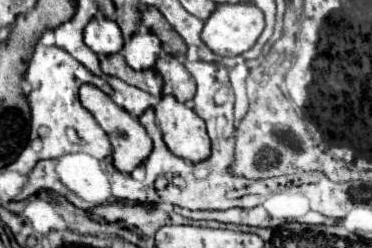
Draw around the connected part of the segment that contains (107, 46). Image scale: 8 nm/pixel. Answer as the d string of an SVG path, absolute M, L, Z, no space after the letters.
M93 17L85 27L85 43L97 55L113 55L123 47L121 29L113 19Z

